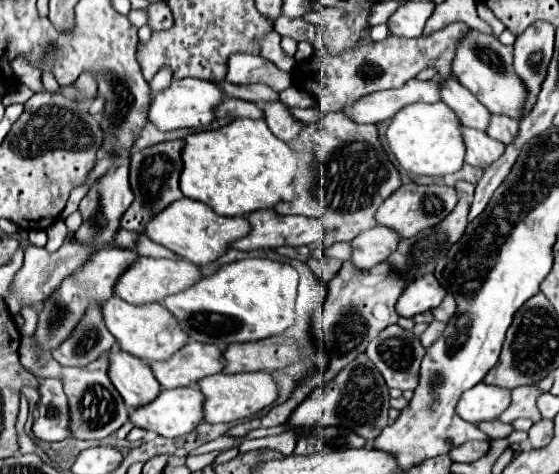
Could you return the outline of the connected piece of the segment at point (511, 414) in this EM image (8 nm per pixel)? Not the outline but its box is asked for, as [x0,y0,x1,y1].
[500,385,540,423]

